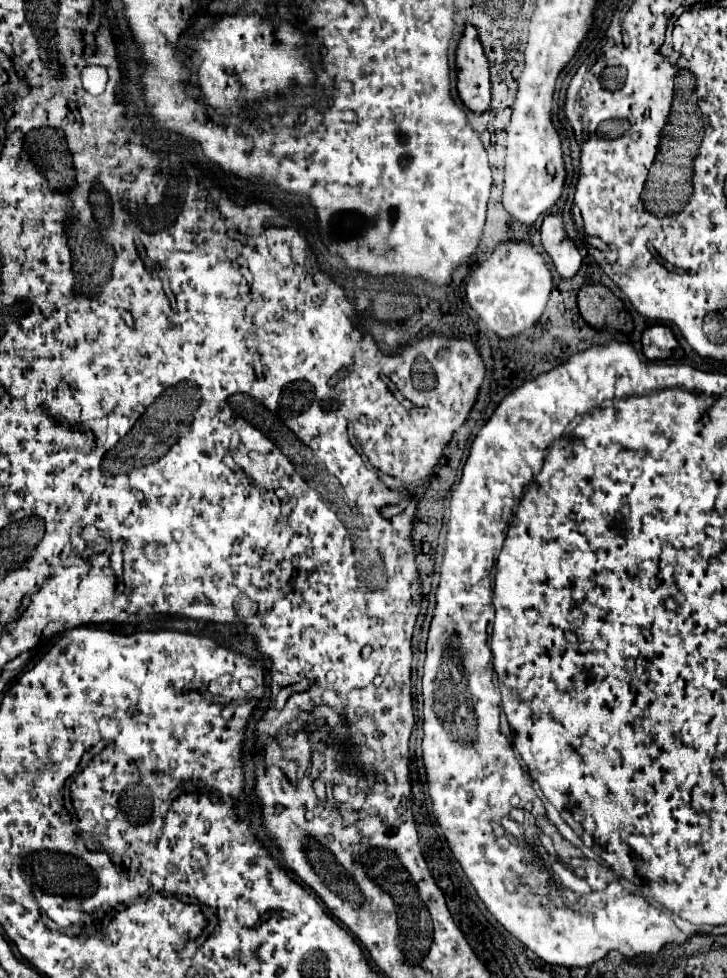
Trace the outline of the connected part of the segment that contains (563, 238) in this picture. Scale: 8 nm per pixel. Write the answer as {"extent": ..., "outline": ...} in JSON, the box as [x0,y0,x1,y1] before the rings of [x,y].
{"extent":[540,214,582,278],"outline":[[[548,214],[542,222],[540,234],[542,234],[542,246],[550,254],[558,274],[562,278],[572,278],[582,264],[582,256],[576,244],[568,238],[562,218],[558,214]]]}

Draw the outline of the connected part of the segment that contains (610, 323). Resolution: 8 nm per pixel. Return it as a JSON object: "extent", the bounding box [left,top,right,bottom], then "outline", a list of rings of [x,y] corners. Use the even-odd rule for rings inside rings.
{"extent":[578,284,632,334],"outline":[[[584,284],[578,290],[578,310],[582,318],[594,328],[616,328],[630,334],[632,332],[632,316],[626,310],[624,302],[614,296],[604,284]]]}

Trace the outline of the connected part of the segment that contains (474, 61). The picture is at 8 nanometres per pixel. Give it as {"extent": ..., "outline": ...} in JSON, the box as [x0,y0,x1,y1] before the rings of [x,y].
{"extent":[456,24,490,114],"outline":[[[466,24],[464,34],[456,48],[456,70],[458,70],[458,94],[460,100],[476,114],[488,110],[490,104],[490,70],[478,40],[476,28]]]}

